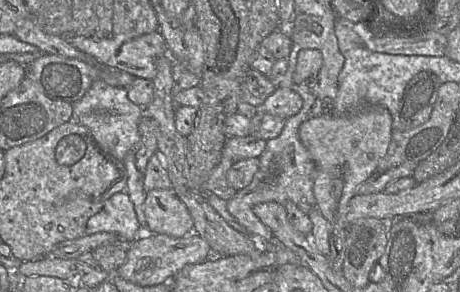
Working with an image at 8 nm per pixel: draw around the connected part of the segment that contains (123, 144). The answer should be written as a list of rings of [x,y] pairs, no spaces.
[[[97,80],[86,94],[72,105],[72,120],[87,127],[97,145],[115,159],[122,161],[138,146],[140,140],[138,126],[143,109],[128,98],[127,89],[113,87],[102,80]]]

